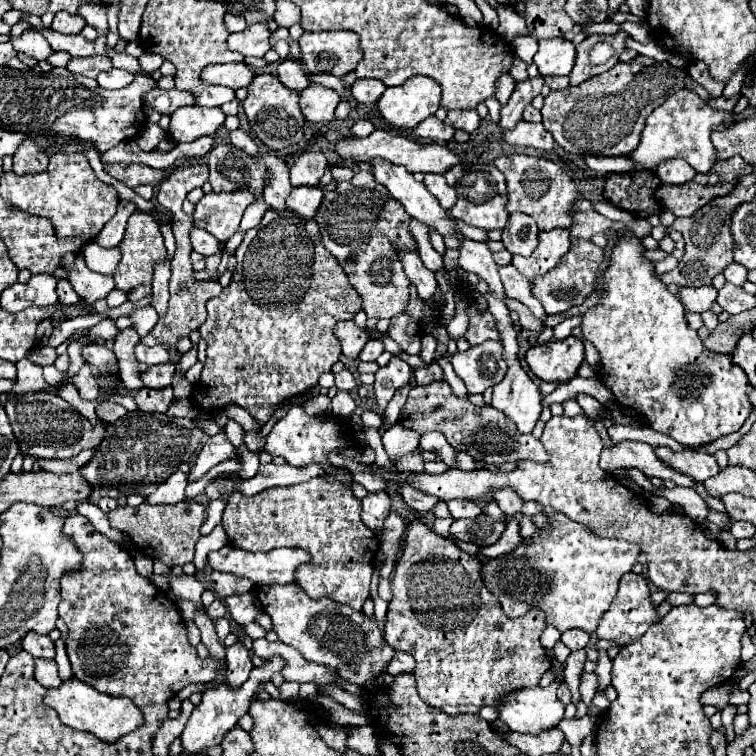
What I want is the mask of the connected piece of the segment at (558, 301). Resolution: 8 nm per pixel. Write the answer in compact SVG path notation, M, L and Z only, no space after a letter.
M576 240L576 242L572 242L570 250L560 260L560 264L556 264L556 268L552 268L550 272L536 276L536 280L532 280L532 294L534 294L534 298L540 300L546 314L562 314L562 312L570 310L572 306L582 304L586 300L586 296L596 290L602 262L604 262L604 250L600 246L592 244L590 240Z

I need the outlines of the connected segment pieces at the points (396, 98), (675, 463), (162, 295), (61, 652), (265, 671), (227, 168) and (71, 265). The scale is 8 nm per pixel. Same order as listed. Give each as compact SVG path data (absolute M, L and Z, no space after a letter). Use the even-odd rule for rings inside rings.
M410 76L402 86L386 88L378 100L382 116L398 128L414 128L440 108L440 86L426 76Z
M656 448L654 452L662 462L666 462L668 466L676 468L678 472L690 478L696 478L698 482L704 482L706 478L712 478L720 472L720 466L714 454L708 454L708 452L694 452L694 450L674 452L670 448Z
M170 260L156 264L154 280L152 280L152 306L160 316L164 316L168 308L168 282L170 282Z
M62 638L56 642L56 664L58 664L58 672L60 672L60 678L62 678L62 680L72 678L70 660L68 660L66 646L64 646L64 640L62 640Z
M272 656L272 660L266 660L262 666L252 668L250 678L240 688L228 688L228 684L220 684L220 688L212 688L210 692L204 692L202 702L194 708L184 732L182 732L182 748L186 752L202 752L204 748L216 746L222 742L228 730L232 730L240 716L244 716L250 708L250 704L256 700L256 694L262 690L262 684L268 682L276 672L282 672L284 660L280 656Z
M216 144L208 154L210 184L214 192L250 190L256 196L262 192L264 162L252 158L232 144Z
M68 254L62 260L62 268L68 272L68 280L74 286L74 290L82 296L84 304L92 306L96 300L102 300L108 296L110 290L114 290L114 276L112 274L98 274L88 270L82 254Z

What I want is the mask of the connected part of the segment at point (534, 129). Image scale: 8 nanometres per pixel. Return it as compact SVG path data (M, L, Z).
M518 122L514 130L504 132L504 140L514 146L530 146L538 150L552 150L556 148L556 142L552 134L544 128L544 124L532 124L532 122Z

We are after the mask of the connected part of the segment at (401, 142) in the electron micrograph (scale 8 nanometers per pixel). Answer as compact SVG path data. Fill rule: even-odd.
M376 130L368 138L346 138L346 140L336 144L336 154L342 156L342 158L352 158L356 162L370 162L372 158L384 158L384 160L388 160L392 164L404 166L412 174L416 174L416 172L444 174L452 166L462 162L462 158L456 152L452 152L448 146L444 146L444 144L436 144L436 142L432 142L432 144L418 144L418 142L414 142L410 138L396 136L396 134L390 134L386 130Z

